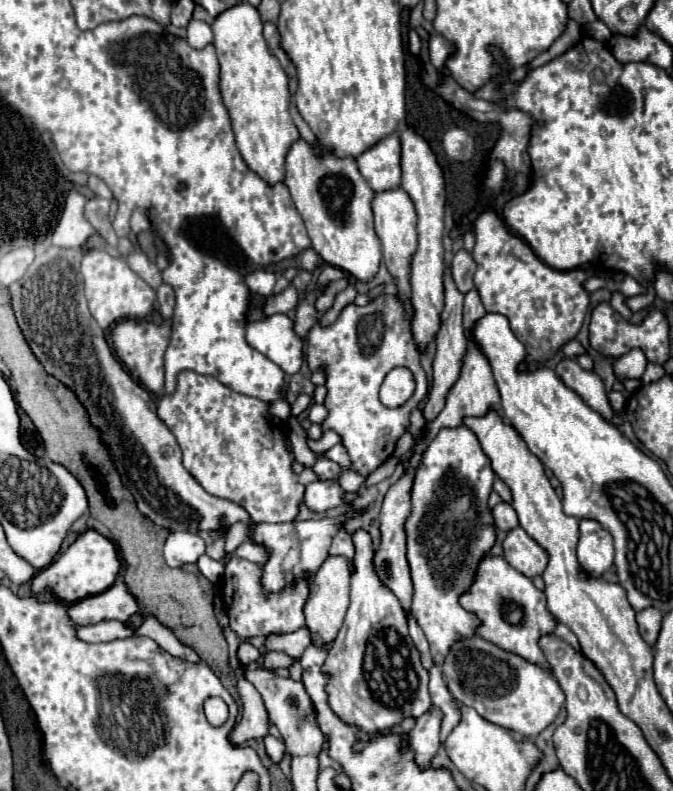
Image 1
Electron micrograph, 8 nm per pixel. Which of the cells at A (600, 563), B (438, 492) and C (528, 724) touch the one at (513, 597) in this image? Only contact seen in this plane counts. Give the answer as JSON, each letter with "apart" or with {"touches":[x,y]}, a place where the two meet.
{"A":"apart","B":{"touches":[466,590]},"C":{"touches":[511,651]}}

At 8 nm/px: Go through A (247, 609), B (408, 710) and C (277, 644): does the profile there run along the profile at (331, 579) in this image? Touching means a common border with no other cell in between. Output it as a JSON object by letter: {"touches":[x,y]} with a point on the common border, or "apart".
{"A":{"touches":[305,605]},"B":{"touches":[348,606]},"C":{"touches":[310,633]}}

